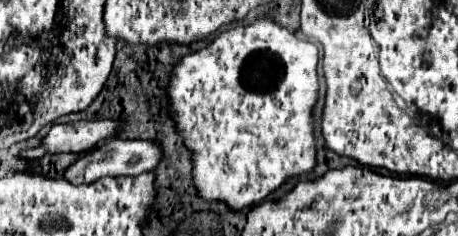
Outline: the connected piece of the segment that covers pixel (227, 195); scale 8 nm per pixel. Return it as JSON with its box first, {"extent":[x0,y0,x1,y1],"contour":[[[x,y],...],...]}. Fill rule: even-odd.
{"extent":[167,17,319,211],"contour":[[[261,17],[255,23],[247,26],[237,26],[219,33],[207,47],[193,51],[185,55],[171,71],[169,85],[167,85],[167,97],[169,97],[169,117],[175,121],[175,129],[181,135],[185,149],[191,153],[191,177],[193,185],[197,191],[197,197],[203,201],[223,201],[231,211],[241,211],[245,207],[251,207],[255,203],[265,201],[273,191],[277,191],[287,179],[291,177],[301,177],[307,175],[315,169],[315,125],[313,125],[313,107],[317,103],[317,91],[319,91],[319,79],[317,79],[317,61],[319,61],[319,51],[313,43],[295,37],[291,31],[285,27],[277,25],[273,19]]]}

